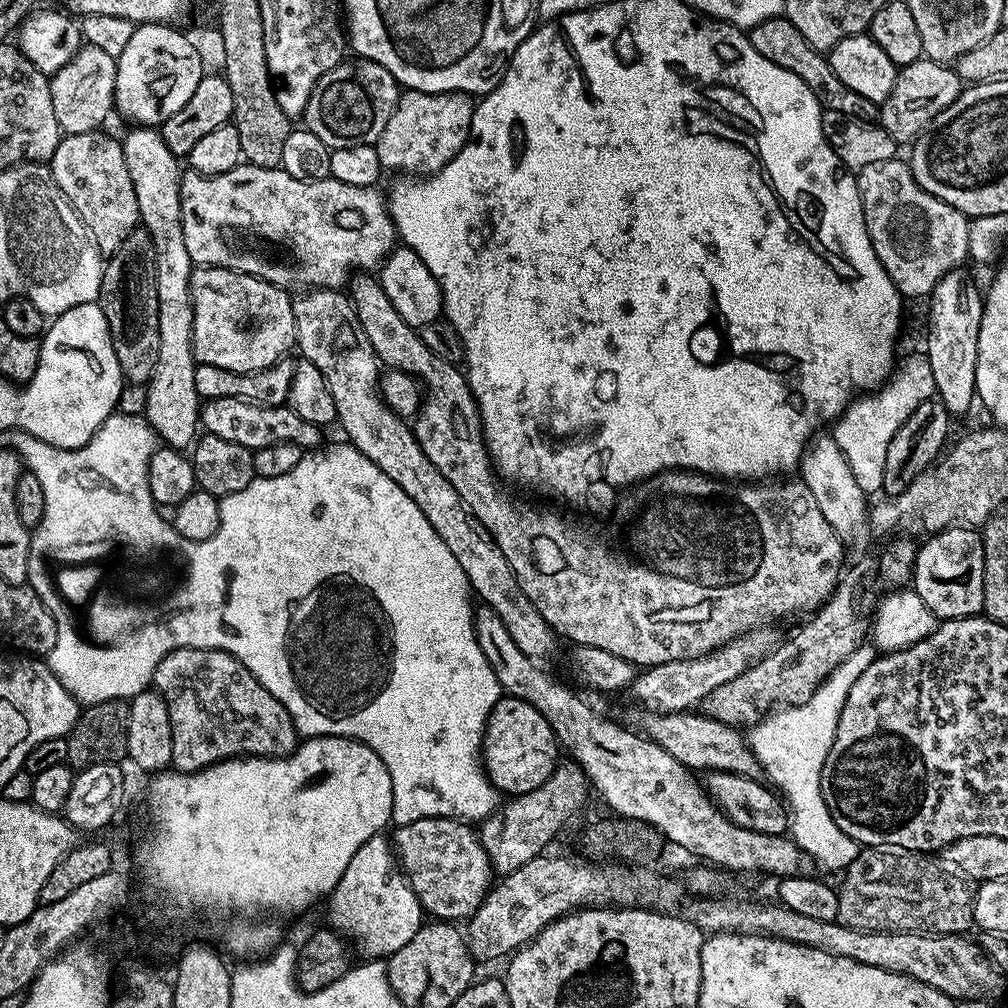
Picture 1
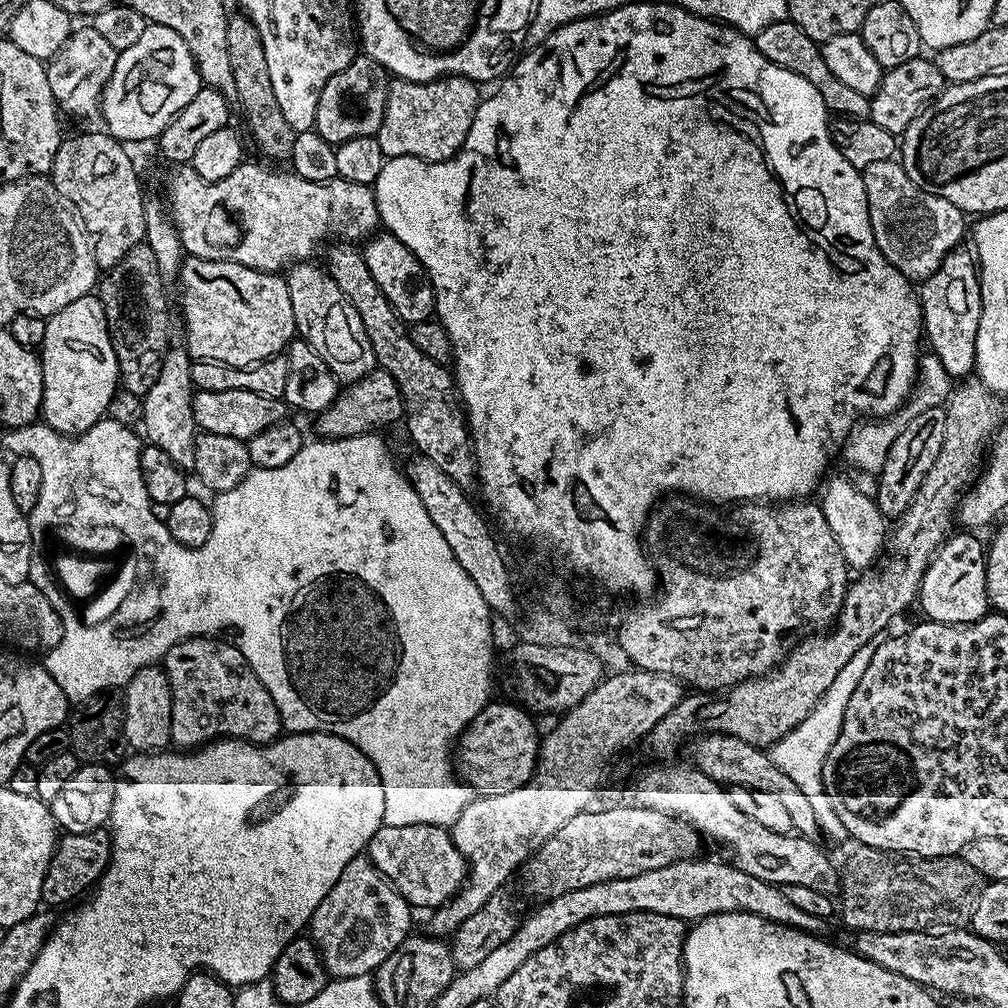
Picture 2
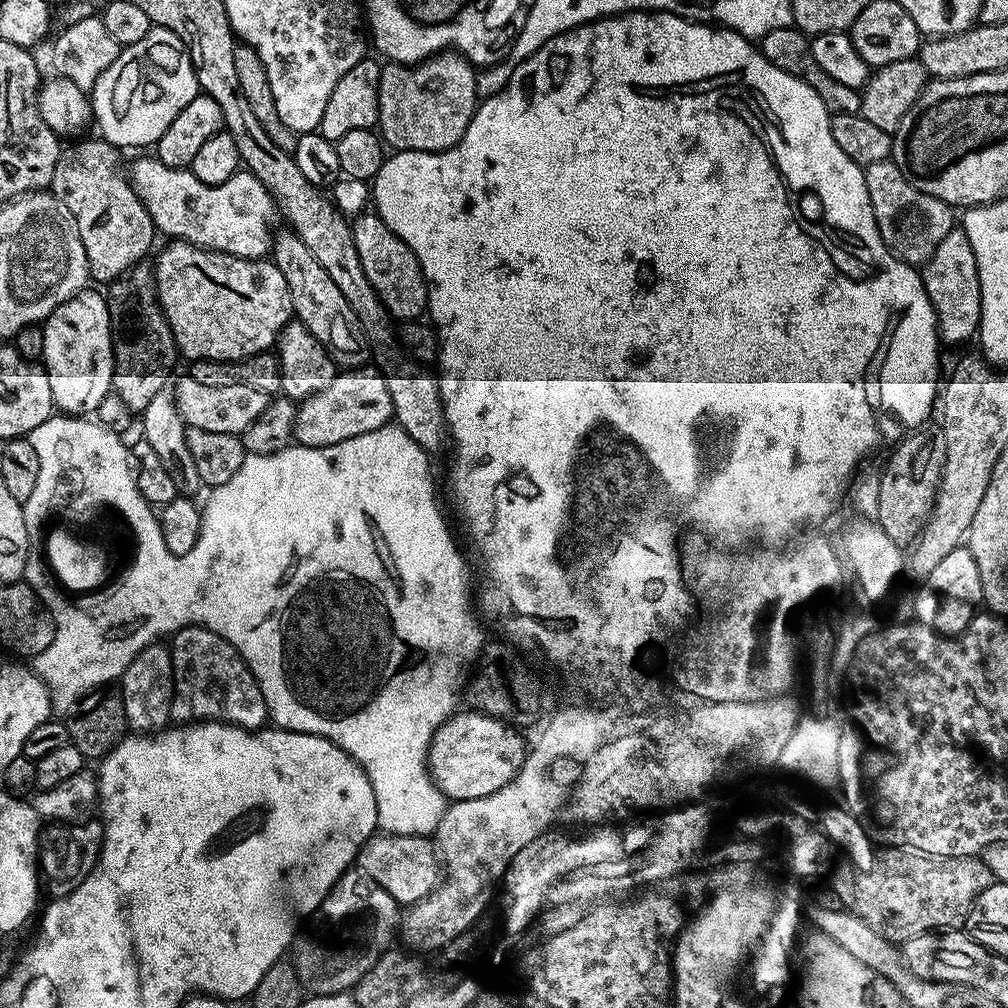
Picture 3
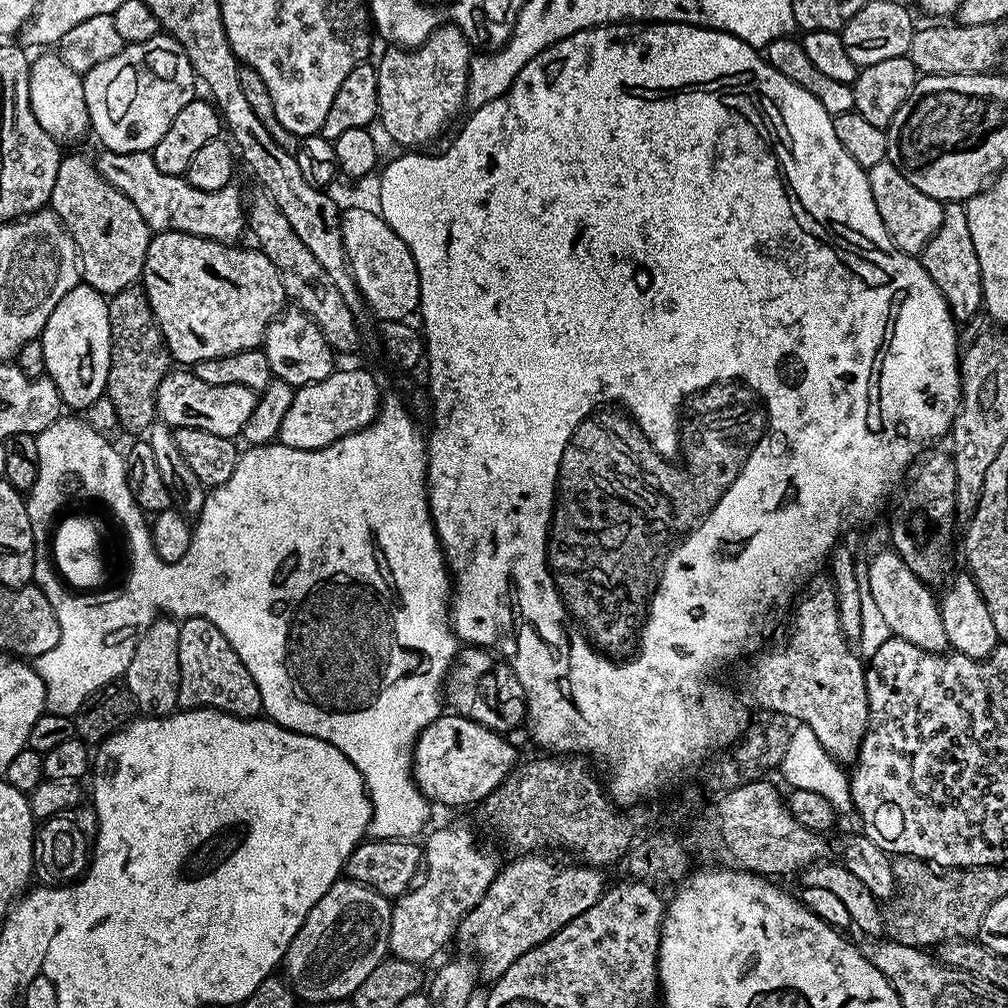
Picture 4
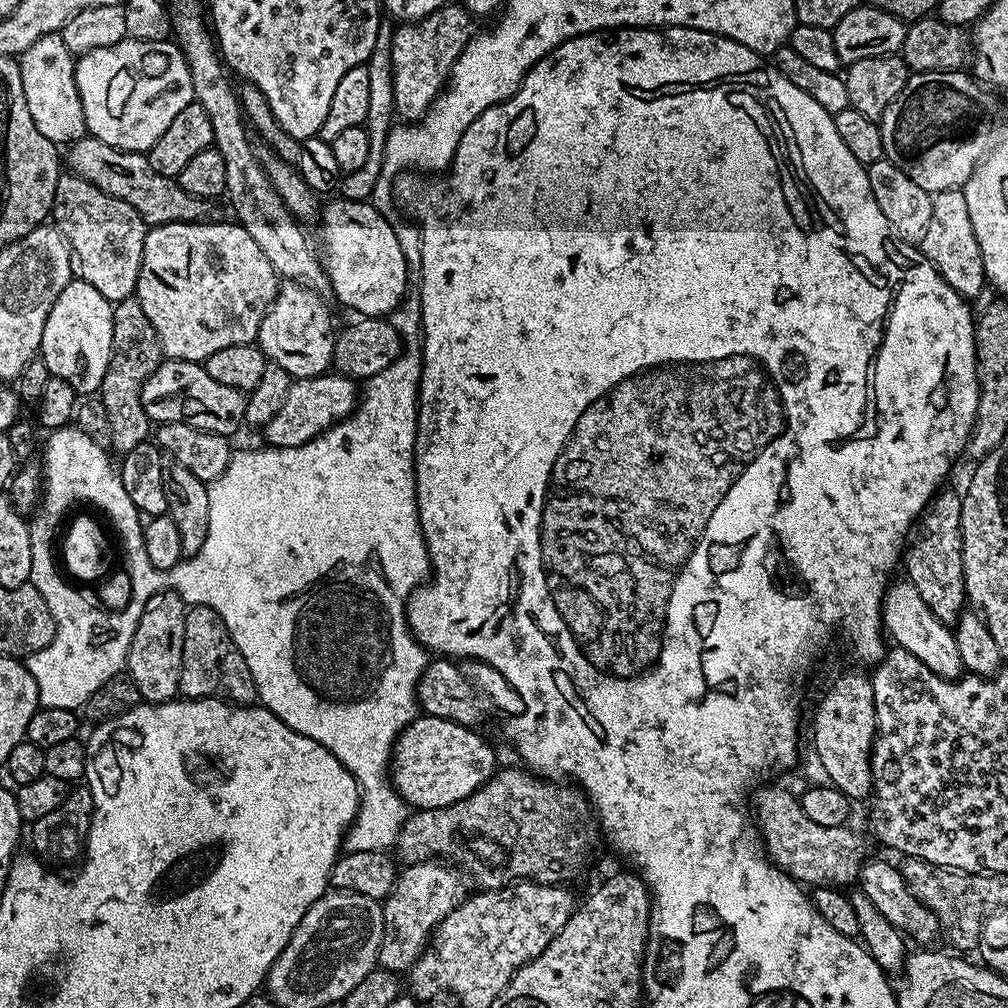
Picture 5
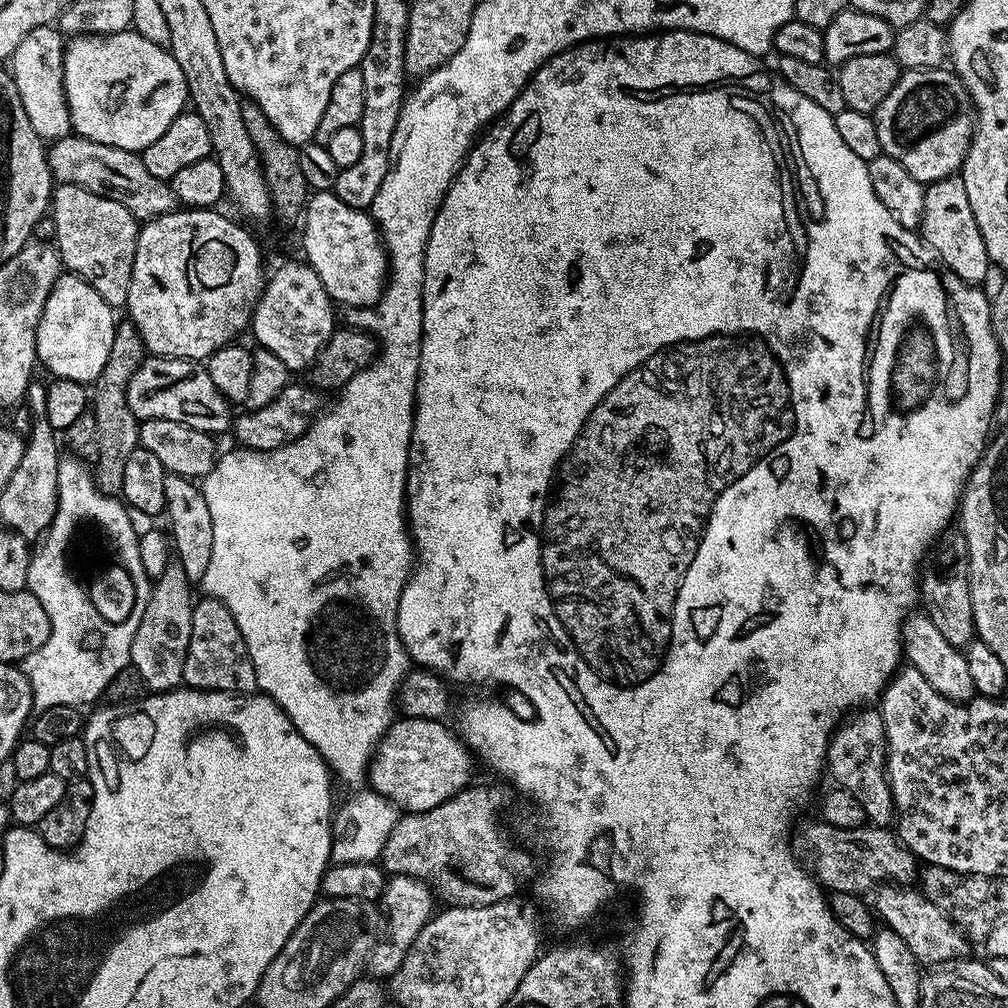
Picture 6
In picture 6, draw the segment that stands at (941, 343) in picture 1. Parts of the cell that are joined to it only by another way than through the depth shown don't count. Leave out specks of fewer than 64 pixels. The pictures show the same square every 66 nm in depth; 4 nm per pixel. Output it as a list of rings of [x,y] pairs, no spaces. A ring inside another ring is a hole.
[[[959,175],[947,176],[925,187],[924,213],[920,219],[919,231],[924,243],[938,257],[939,263],[944,263],[960,279],[957,281],[976,286],[984,282],[980,280],[989,279],[990,261],[986,254],[986,242],[982,242],[982,230],[978,230],[974,210],[970,210],[966,186]]]

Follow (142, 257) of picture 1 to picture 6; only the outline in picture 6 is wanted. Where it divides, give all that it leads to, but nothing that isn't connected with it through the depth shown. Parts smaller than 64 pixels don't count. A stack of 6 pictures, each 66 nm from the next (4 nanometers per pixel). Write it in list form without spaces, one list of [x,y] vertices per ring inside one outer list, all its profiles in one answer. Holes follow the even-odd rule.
[[[121,319],[116,326],[116,337],[112,343],[110,358],[106,358],[106,366],[102,366],[102,374],[98,374],[98,378],[94,381],[94,391],[90,396],[90,411],[97,420],[96,443],[98,447],[94,452],[94,459],[96,458],[96,464],[94,463],[94,476],[98,481],[99,487],[109,496],[120,496],[126,462],[130,459],[130,454],[134,454],[134,450],[140,442],[141,421],[137,420],[136,415],[130,410],[130,402],[126,398],[126,390],[128,389],[130,378],[134,378],[134,370],[138,370],[138,366],[145,358],[146,349],[144,340],[138,334],[138,330],[132,325],[130,319]]]

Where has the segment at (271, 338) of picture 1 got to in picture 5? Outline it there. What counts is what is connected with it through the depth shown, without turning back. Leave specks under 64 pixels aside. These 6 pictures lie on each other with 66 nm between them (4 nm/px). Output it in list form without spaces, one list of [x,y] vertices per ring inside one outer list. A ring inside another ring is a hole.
[[[170,222],[147,229],[134,298],[142,306],[160,340],[160,351],[170,360],[203,362],[226,346],[242,346],[256,340],[266,310],[274,302],[278,277],[270,258],[241,224]]]

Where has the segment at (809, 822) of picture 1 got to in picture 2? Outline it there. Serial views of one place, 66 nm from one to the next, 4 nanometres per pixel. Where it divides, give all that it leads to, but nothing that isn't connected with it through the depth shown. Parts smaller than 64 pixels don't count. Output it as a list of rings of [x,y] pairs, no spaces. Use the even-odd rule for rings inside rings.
[[[876,640],[866,642],[866,646],[862,646],[862,650],[858,650],[858,654],[854,654],[854,658],[850,658],[850,662],[842,666],[842,670],[838,670],[838,678],[830,682],[830,690],[826,690],[826,694],[818,702],[818,706],[814,706],[812,713],[794,730],[790,730],[790,734],[786,734],[778,743],[773,744],[770,749],[770,755],[778,769],[788,774],[798,784],[803,794],[810,798],[810,803],[814,806],[814,812],[820,823],[821,833],[832,840],[845,839],[846,833],[840,819],[833,814],[830,798],[824,789],[824,763],[842,730],[846,702],[850,702],[850,694],[854,694],[854,689],[858,687],[862,674],[866,674],[866,666],[870,666],[870,658],[874,658],[876,645]]]

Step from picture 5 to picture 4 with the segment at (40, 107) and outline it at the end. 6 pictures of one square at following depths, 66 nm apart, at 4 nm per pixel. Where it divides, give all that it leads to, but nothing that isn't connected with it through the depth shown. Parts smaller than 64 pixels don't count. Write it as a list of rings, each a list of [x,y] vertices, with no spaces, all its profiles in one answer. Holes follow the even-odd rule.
[[[50,53],[37,55],[40,57],[35,57],[29,65],[31,112],[46,134],[57,143],[66,144],[80,139],[91,129],[84,80],[81,73],[70,69],[66,62],[62,62],[59,53]]]

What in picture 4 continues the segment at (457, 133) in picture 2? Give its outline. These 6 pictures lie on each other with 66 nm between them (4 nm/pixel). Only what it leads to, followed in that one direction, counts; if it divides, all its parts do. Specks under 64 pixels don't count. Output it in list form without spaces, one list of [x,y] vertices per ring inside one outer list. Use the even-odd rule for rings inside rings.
[[[455,25],[436,28],[426,42],[415,49],[390,46],[377,61],[378,122],[389,138],[402,148],[418,148],[434,139],[446,124],[465,107],[468,94],[468,67],[472,46]]]

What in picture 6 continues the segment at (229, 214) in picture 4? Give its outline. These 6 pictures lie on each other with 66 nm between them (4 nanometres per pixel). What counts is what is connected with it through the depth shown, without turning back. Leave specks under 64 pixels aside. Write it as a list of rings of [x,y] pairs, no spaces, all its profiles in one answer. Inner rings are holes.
[[[69,134],[48,148],[48,165],[57,185],[73,184],[108,199],[116,199],[140,222],[147,222],[155,216],[173,211],[178,204],[175,194],[172,193],[171,183],[154,178],[154,174],[146,170],[144,157],[140,152],[106,146],[85,136]]]

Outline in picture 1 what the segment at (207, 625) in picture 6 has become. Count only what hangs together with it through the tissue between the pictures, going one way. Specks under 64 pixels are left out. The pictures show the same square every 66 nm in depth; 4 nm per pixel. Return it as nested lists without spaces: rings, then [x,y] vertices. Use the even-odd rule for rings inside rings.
[[[179,648],[156,664],[152,675],[155,691],[166,702],[174,738],[171,767],[178,772],[201,772],[211,764],[238,756],[289,756],[298,743],[298,733],[286,706],[262,686],[230,653],[217,648]]]

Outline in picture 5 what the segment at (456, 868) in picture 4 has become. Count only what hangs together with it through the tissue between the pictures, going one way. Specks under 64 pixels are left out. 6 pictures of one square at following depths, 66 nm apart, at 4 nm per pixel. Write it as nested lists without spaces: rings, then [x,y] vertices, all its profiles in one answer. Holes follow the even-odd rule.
[[[421,862],[407,865],[397,875],[396,885],[392,888],[384,905],[384,933],[380,947],[379,967],[397,974],[407,973],[419,956],[428,947],[432,933],[466,898],[465,877],[455,872],[455,867],[447,868],[444,862]]]

